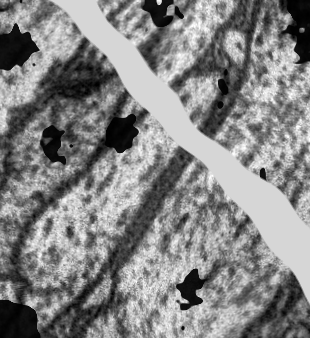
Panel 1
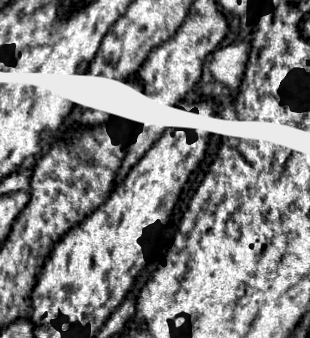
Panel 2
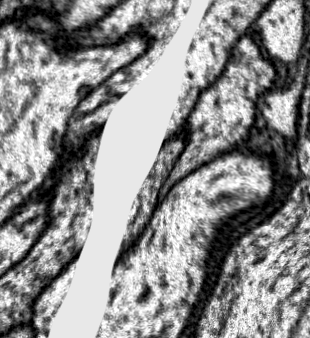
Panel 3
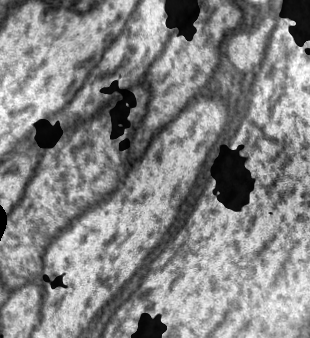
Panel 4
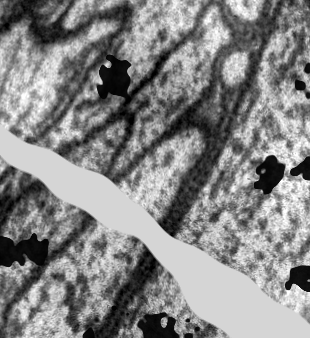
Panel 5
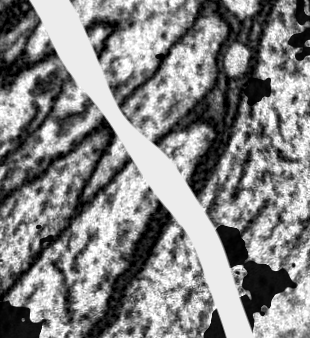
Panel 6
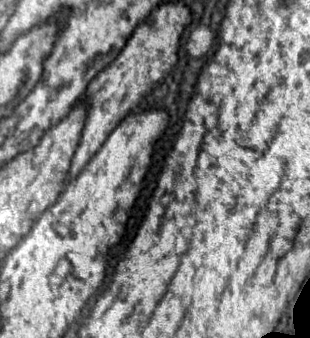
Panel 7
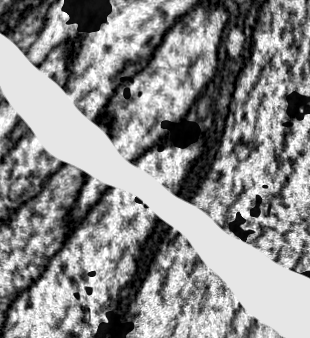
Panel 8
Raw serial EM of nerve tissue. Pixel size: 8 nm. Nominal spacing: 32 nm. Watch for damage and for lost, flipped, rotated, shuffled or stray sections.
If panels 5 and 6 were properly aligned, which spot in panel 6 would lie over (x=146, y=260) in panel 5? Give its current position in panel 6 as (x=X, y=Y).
(x=143, y=245)

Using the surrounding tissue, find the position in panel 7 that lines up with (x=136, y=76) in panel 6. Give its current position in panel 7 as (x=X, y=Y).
(x=104, y=54)

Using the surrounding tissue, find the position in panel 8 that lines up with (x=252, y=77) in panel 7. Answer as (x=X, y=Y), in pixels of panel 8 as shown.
(x=285, y=86)

